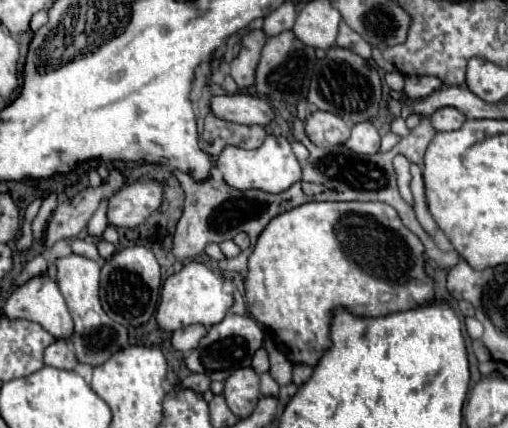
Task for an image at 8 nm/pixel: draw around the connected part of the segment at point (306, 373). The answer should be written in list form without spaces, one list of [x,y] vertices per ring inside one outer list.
[[[294,364],[292,366],[292,382],[296,386],[302,386],[310,376],[312,376],[312,366],[306,366],[306,364]]]

